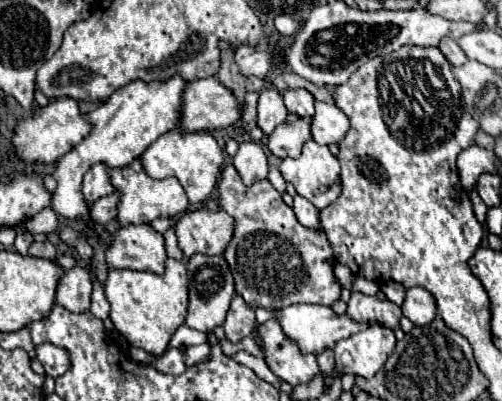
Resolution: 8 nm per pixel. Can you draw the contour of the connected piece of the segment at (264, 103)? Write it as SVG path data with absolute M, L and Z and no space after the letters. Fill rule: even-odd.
M262 89L258 99L258 127L270 135L276 125L286 121L286 107L282 105L282 95L276 89Z

